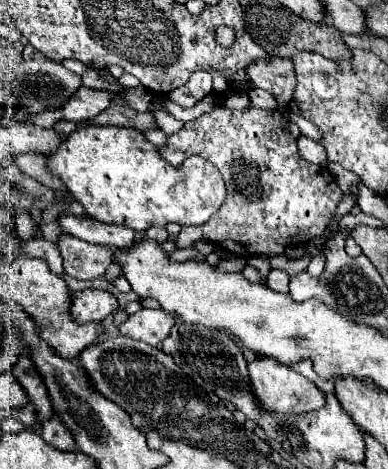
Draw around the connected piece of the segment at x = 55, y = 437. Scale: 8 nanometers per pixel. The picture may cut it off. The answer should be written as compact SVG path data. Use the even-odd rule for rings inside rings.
M51 417L49 421L43 423L41 437L43 437L49 445L53 445L55 449L61 449L61 451L67 451L67 449L69 449L69 451L75 451L75 449L77 449L75 441L73 441L73 437L71 437L71 433L69 433L69 429L65 429L57 417Z

